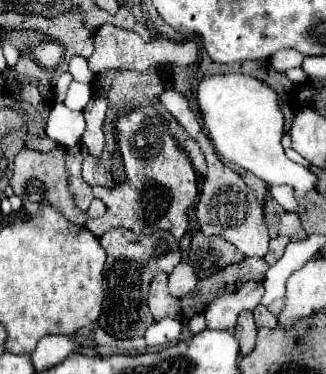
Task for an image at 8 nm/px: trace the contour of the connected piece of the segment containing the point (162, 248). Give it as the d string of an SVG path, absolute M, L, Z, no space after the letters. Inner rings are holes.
M123 227L107 231L99 241L107 251L107 265L105 265L107 291L105 291L99 323L109 335L117 339L141 337L145 329L155 321L147 307L147 293L151 279L159 271L171 273L171 269L175 269L175 265L181 261L179 243L169 231L159 231L149 237L137 237L135 233Z

